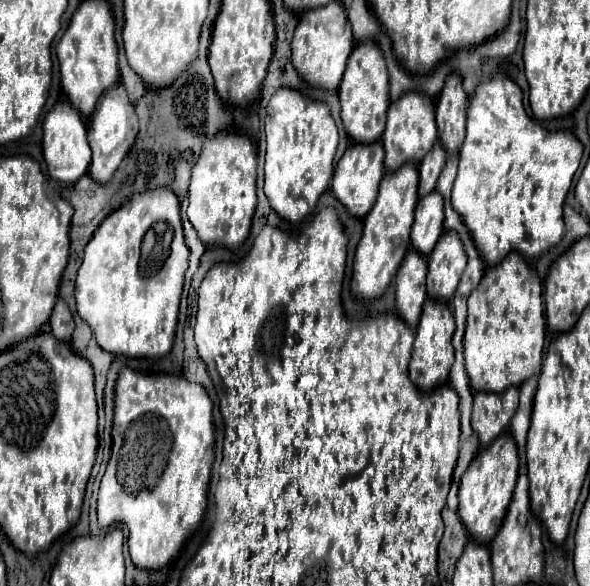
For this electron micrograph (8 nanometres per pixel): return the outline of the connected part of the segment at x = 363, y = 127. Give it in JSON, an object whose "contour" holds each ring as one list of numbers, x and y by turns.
{"contour":[[364,41,354,47,346,65,346,73,338,87,338,95,340,95,340,105,342,105,340,115,342,115,344,129,348,131,348,135,356,143,378,141,384,133,384,117,386,117,390,99,388,99,386,61,374,41]]}

